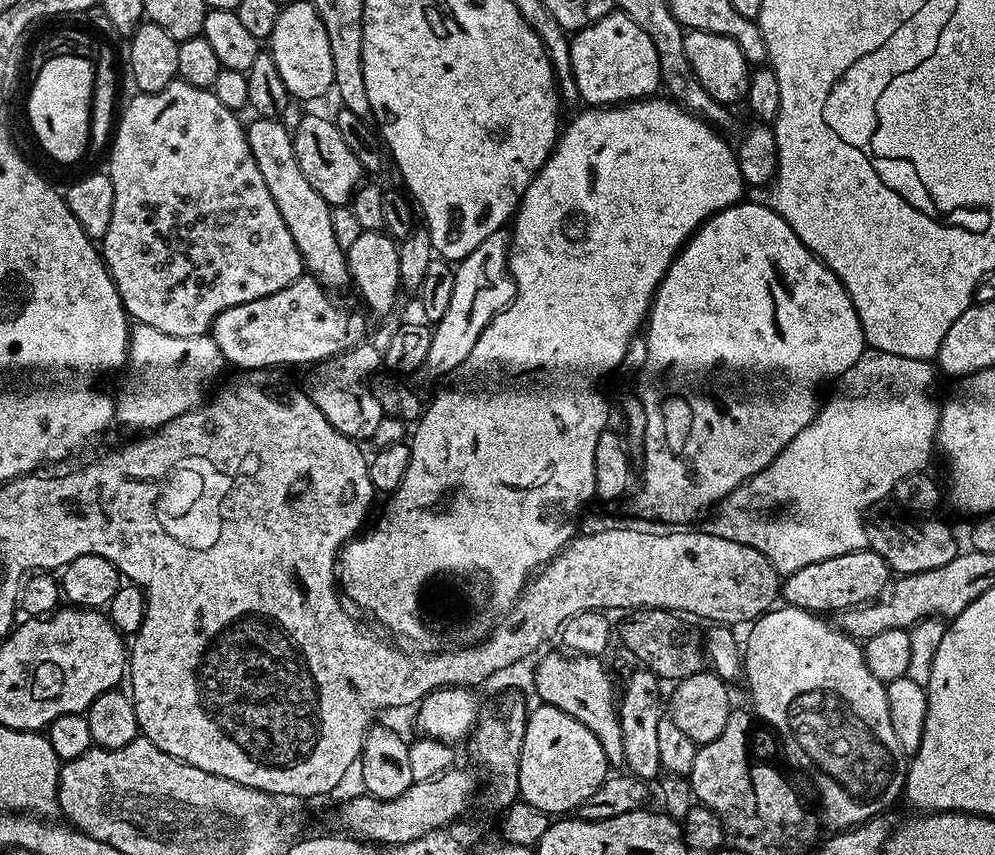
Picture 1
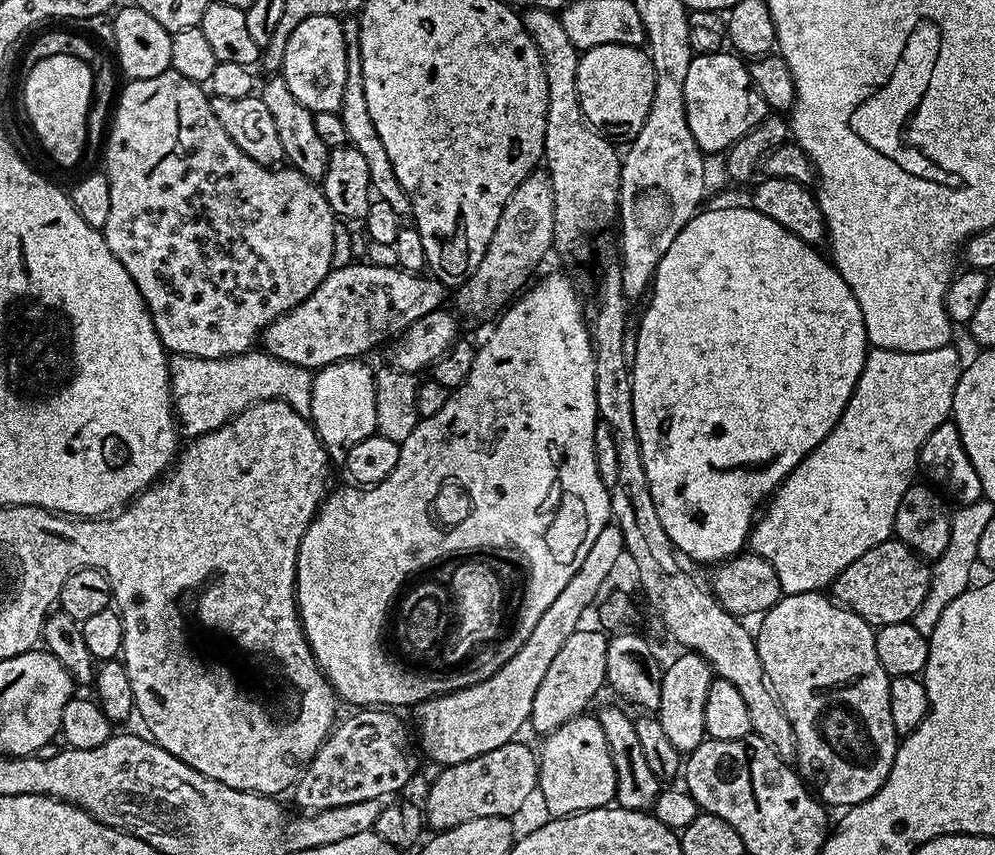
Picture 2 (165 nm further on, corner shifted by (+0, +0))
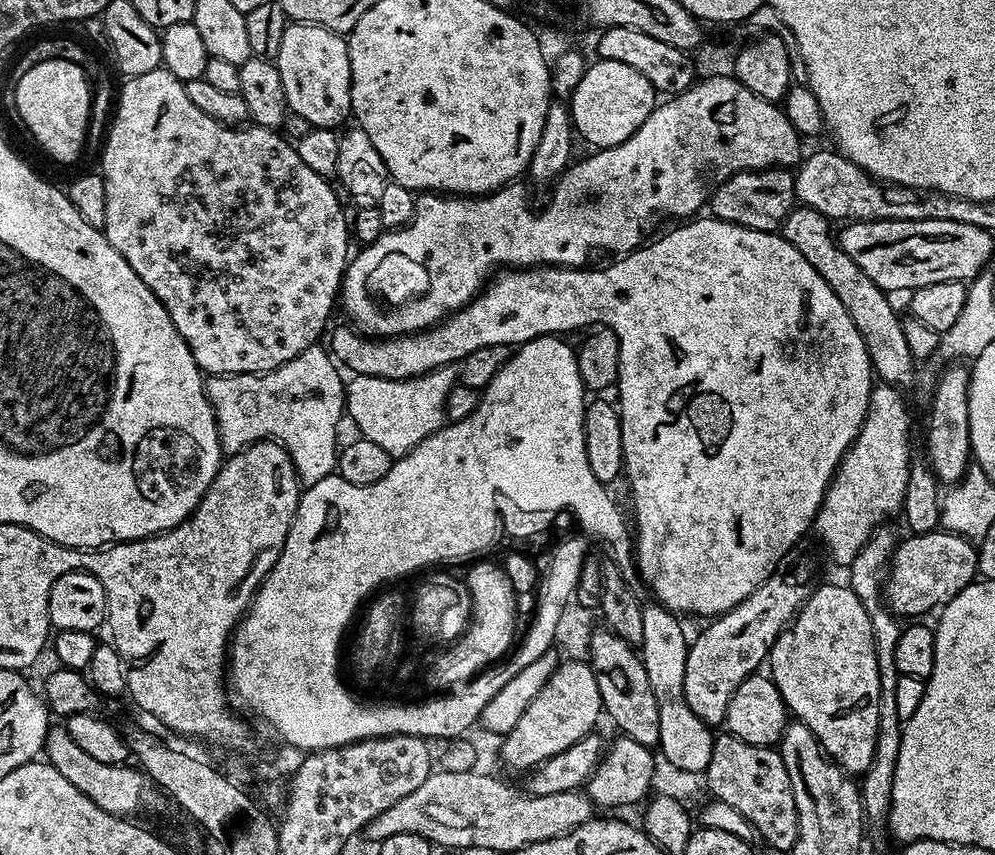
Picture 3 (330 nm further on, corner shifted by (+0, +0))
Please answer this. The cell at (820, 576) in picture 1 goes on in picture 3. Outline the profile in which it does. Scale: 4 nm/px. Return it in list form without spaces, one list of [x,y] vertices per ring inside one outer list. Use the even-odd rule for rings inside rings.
[[[937,530],[908,534],[897,543],[890,565],[890,575],[884,585],[882,599],[889,612],[897,617],[920,618],[931,608],[939,609],[953,600],[963,588],[978,576],[978,548],[969,537]]]

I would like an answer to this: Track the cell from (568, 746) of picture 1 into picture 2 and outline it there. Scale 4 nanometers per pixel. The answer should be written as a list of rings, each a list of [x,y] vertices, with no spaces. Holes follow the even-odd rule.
[[[595,715],[575,716],[570,722],[558,726],[558,730],[543,737],[544,745],[538,748],[540,762],[540,782],[538,796],[544,799],[553,817],[573,816],[576,812],[585,812],[595,808],[609,807],[616,799],[616,774],[612,761],[612,751],[608,749],[606,734]]]

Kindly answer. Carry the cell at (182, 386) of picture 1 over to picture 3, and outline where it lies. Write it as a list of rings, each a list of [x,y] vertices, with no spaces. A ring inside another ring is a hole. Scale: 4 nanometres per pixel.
[[[320,344],[313,345],[302,354],[298,354],[298,358],[290,358],[290,362],[286,362],[269,372],[243,372],[242,374],[230,374],[229,376],[208,376],[205,379],[204,392],[207,394],[210,406],[216,415],[216,425],[220,431],[220,446],[225,453],[240,452],[243,448],[249,448],[251,444],[256,444],[259,440],[275,440],[276,443],[283,444],[284,449],[292,455],[296,472],[300,475],[301,485],[307,486],[314,482],[320,482],[322,478],[331,475],[335,471],[338,464],[338,449],[340,446],[340,441],[338,442],[338,426],[340,420],[343,421],[346,408],[346,386],[344,378],[341,378],[338,372],[339,367],[335,359],[325,347],[323,349],[321,346]]]

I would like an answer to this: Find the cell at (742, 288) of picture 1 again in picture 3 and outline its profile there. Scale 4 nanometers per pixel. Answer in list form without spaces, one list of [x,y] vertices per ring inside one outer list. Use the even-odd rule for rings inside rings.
[[[692,218],[681,228],[676,228],[673,232],[665,234],[661,240],[656,240],[645,243],[643,246],[634,249],[634,251],[621,255],[613,262],[609,268],[596,268],[591,272],[591,267],[585,266],[582,268],[566,268],[563,266],[516,266],[511,270],[500,270],[489,279],[484,285],[481,292],[472,299],[464,308],[458,309],[451,313],[447,320],[441,320],[439,324],[435,324],[432,328],[426,328],[423,332],[413,332],[411,336],[392,336],[389,338],[367,338],[361,336],[356,330],[350,326],[345,328],[331,329],[332,346],[330,352],[333,357],[343,367],[349,368],[349,373],[357,376],[373,376],[374,378],[390,378],[391,380],[405,380],[406,378],[414,378],[421,376],[427,372],[433,372],[436,368],[445,368],[448,364],[456,364],[464,360],[470,354],[474,354],[474,350],[478,350],[482,346],[498,346],[499,344],[507,344],[509,346],[519,346],[530,342],[539,336],[551,336],[553,334],[568,334],[564,332],[572,332],[575,328],[584,328],[587,324],[590,326],[603,326],[609,328],[617,336],[618,346],[618,372],[616,384],[620,388],[620,400],[618,399],[618,407],[620,410],[620,421],[622,422],[622,450],[624,451],[624,472],[626,480],[628,476],[628,484],[632,487],[632,508],[636,511],[636,526],[634,522],[634,541],[635,541],[635,557],[636,563],[639,565],[639,574],[641,581],[652,587],[652,592],[657,601],[663,604],[665,608],[675,614],[683,614],[682,612],[693,612],[696,616],[708,616],[706,618],[715,618],[721,613],[726,613],[732,608],[738,606],[740,602],[753,594],[754,590],[758,590],[762,586],[768,576],[771,576],[777,571],[778,565],[783,561],[783,556],[799,542],[804,536],[804,531],[813,527],[818,510],[822,506],[824,496],[828,492],[828,483],[832,481],[832,476],[836,473],[836,467],[842,462],[842,458],[848,453],[848,448],[856,440],[856,435],[860,432],[860,427],[864,425],[864,419],[868,413],[868,403],[872,397],[872,389],[874,387],[874,373],[872,363],[866,354],[866,346],[862,342],[862,334],[858,334],[858,326],[854,326],[854,322],[850,318],[850,314],[846,314],[846,306],[842,306],[842,302],[838,302],[838,294],[834,294],[834,290],[830,290],[830,286],[826,286],[826,278],[822,278],[822,274],[818,274],[818,270],[814,270],[814,266],[810,266],[810,262],[806,262],[806,258],[802,258],[802,254],[798,254],[798,250],[794,250],[794,246],[790,246],[790,242],[784,240],[783,235],[776,232],[763,232],[762,230],[750,230],[746,226],[738,226],[734,222],[726,222],[715,218],[707,218],[708,220],[700,220],[701,218]]]

